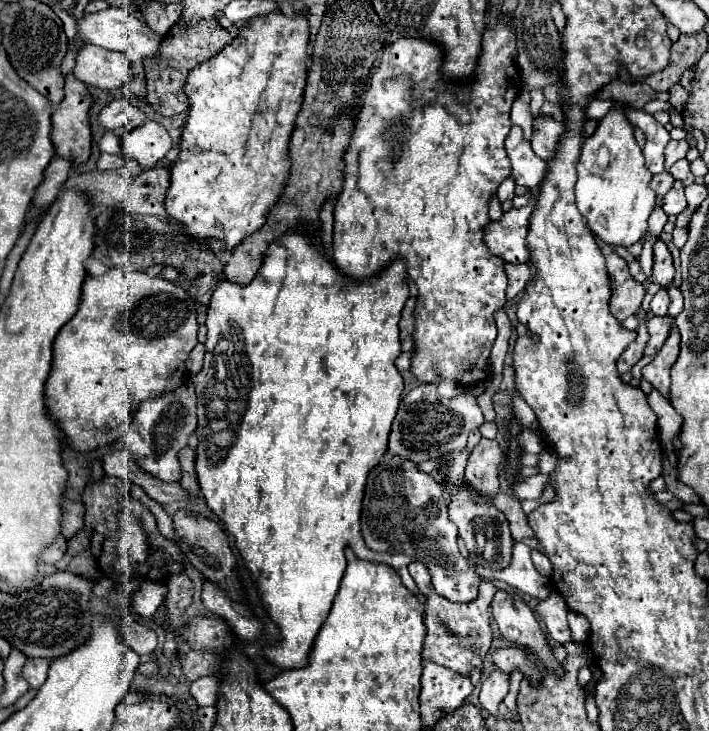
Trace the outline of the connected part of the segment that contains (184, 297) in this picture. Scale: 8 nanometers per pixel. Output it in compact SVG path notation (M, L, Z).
M110 268L102 276L86 276L82 300L76 316L60 330L54 342L52 374L46 382L48 414L58 422L60 430L70 438L70 444L80 450L92 450L108 442L90 442L98 430L112 430L132 420L138 404L156 398L162 392L184 384L186 360L196 340L198 320L196 302L184 288L160 276L148 276L142 270Z

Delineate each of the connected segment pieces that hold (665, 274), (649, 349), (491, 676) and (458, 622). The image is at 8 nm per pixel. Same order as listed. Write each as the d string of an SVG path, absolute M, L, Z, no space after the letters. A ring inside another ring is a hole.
M656 240L654 244L654 272L652 272L652 280L668 286L674 278L674 264L672 264L672 256L666 248L666 244L662 240Z
M666 314L666 316L652 316L652 318L646 322L650 338L648 338L648 346L644 348L644 356L654 356L654 354L662 348L664 340L666 340L668 334L670 334L672 322L674 322L674 318L668 316L668 314Z
M498 668L488 670L486 678L482 680L482 690L480 690L480 704L486 708L490 714L498 714L498 704L508 696L510 692L510 676Z
M412 562L408 566L410 576L416 580L420 592L428 598L428 610L426 610L426 642L424 642L424 652L422 658L428 662L436 662L442 666L448 666L464 676L470 676L472 668L484 668L484 660L490 652L492 636L490 636L490 624L488 624L488 608L492 602L492 594L496 594L496 588L492 582L484 580L480 584L480 598L468 602L468 604L458 604L458 602L448 602L444 596L436 594L432 588L432 576L428 574L426 566L422 562ZM444 624L454 630L454 636L448 634ZM476 648L476 652L472 650Z

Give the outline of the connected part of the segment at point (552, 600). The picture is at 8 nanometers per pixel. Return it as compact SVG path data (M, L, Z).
M550 594L546 600L540 600L536 604L536 612L544 620L548 634L556 642L566 644L570 640L570 630L568 630L568 624L566 624L566 614L568 614L566 602L558 594Z

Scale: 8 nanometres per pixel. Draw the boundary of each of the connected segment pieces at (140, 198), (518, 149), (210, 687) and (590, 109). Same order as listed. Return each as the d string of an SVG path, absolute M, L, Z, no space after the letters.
M152 168L138 174L128 192L128 202L124 204L136 214L154 214L164 222L170 222L164 200L170 186L170 168Z
M512 126L506 138L506 152L512 162L512 176L516 184L538 188L546 176L548 162L536 158L532 142L524 138L524 130L520 126Z
M214 676L198 678L190 684L190 692L200 706L214 706L214 702L218 698L218 682Z
M594 100L586 106L586 118L594 118L594 120L600 120L608 110L612 108L612 104L608 100Z

